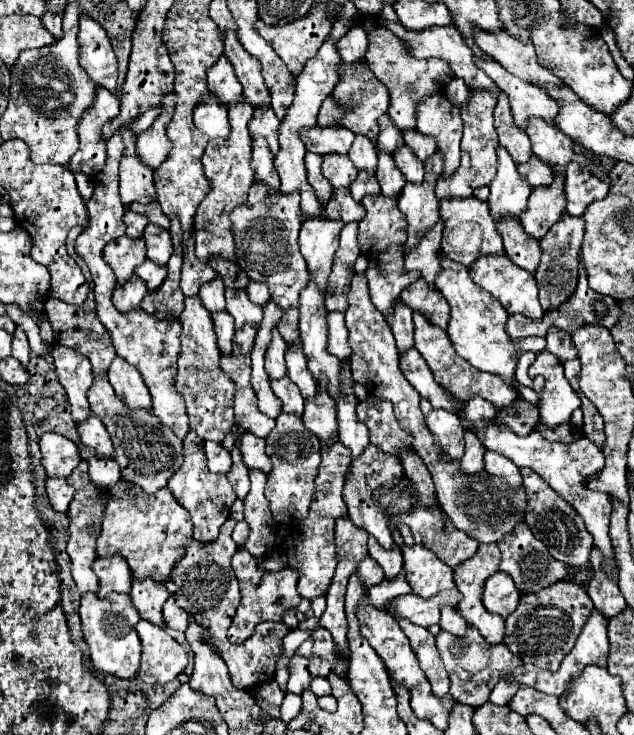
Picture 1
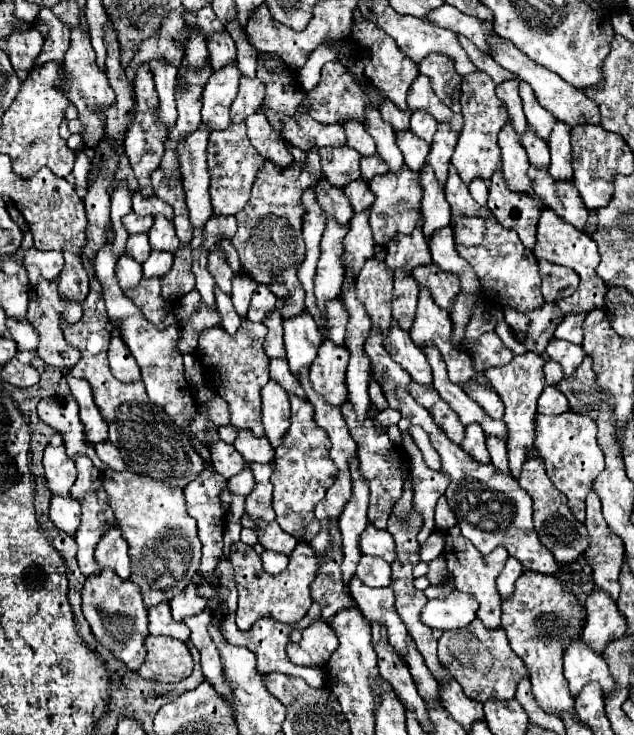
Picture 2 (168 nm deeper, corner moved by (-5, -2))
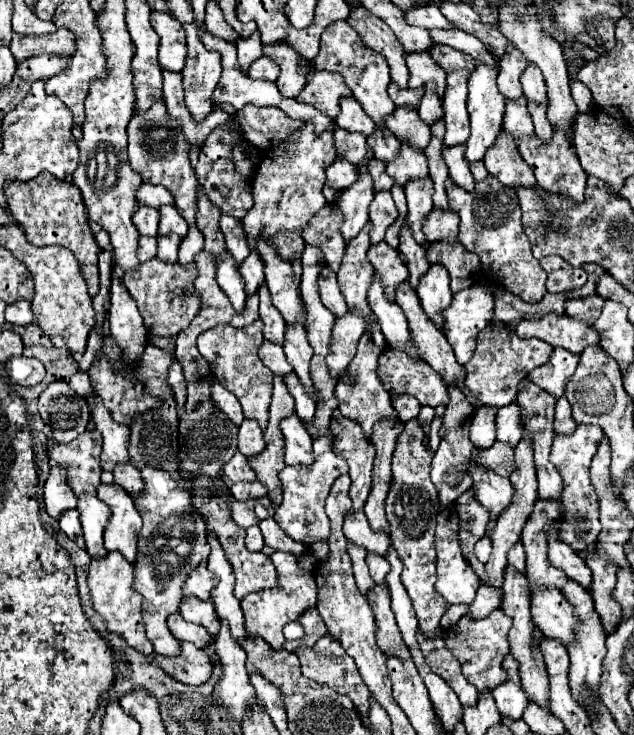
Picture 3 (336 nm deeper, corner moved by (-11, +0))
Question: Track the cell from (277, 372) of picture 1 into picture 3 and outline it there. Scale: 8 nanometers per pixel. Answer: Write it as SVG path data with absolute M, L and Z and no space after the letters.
M262 284L258 288L258 296L260 296L260 320L264 322L264 338L272 340L276 344L284 344L286 324L284 324L284 318L280 316L280 312L276 310L276 306L270 302L266 284Z

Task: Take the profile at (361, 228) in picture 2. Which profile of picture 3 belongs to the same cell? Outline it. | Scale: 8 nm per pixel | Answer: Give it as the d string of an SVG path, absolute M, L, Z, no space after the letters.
M376 192L372 204L370 204L370 242L378 244L384 240L384 232L386 228L398 218L398 210L394 206L392 194L390 192Z

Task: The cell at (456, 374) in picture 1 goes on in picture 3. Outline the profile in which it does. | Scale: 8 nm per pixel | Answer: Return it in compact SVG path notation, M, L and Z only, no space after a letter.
M440 264L430 266L426 276L420 280L416 294L422 302L424 312L436 324L436 328L444 328L444 308L448 308L452 300L448 272Z

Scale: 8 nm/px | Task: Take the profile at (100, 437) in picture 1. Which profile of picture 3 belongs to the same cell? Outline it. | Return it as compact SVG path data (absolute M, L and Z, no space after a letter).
M124 462L124 464L116 464L114 468L114 478L118 484L122 484L122 488L130 494L140 492L142 486L142 478L140 478L140 470L132 464L132 462Z

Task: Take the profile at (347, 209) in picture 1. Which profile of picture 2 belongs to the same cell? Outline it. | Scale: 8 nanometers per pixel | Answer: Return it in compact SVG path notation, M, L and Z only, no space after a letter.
M358 178L358 180L354 180L354 182L350 182L350 184L344 186L346 196L350 198L352 208L354 208L356 212L362 212L362 210L370 208L372 202L374 202L374 194L372 194L370 186L366 186L366 184L368 184L368 182L366 182L364 178Z

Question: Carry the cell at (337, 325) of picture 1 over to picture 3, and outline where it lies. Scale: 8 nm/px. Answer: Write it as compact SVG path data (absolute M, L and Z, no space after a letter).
M324 266L322 272L320 272L320 280L318 280L318 286L320 286L320 296L322 296L322 304L336 316L344 316L348 312L348 306L344 302L344 296L340 294L338 290L338 282L336 282L336 274Z

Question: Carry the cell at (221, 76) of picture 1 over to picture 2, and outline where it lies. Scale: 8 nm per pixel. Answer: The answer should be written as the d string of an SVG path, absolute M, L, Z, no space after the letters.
M218 32L208 38L208 52L210 52L210 64L214 70L234 62L234 58L236 58L234 40L226 32Z

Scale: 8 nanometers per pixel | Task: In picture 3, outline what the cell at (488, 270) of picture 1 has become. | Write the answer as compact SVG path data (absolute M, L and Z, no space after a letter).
M488 176L488 180L476 182L474 192L464 192L460 186L448 180L446 192L450 208L460 216L458 242L466 250L478 254L482 262L482 276L488 280L488 284L502 286L504 290L520 296L524 302L540 302L546 294L546 272L532 256L530 240L520 222L520 204L516 190L506 188L494 176Z

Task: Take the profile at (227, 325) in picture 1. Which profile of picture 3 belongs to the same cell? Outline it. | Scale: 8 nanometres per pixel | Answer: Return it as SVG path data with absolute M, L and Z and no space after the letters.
M224 252L220 256L220 262L218 262L218 272L216 272L216 282L218 286L222 288L222 292L230 298L234 310L238 314L244 312L244 300L246 300L246 294L244 294L244 280L238 272L238 268L232 264L234 260L228 256L228 252Z

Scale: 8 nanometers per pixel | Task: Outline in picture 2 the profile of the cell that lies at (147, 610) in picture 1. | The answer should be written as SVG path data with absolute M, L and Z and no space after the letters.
M162 602L162 606L154 606L148 610L148 620L150 620L150 634L156 636L172 636L176 640L190 640L190 630L184 622L176 622L170 614L168 602Z

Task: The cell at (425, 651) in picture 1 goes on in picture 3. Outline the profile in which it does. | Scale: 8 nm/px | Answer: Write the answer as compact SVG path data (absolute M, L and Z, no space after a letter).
M410 420L404 424L396 440L396 450L392 456L392 486L386 498L386 518L390 524L390 540L394 550L398 552L404 570L402 570L402 584L414 604L420 630L426 636L436 636L438 622L448 610L446 600L434 590L436 582L436 550L434 550L434 528L436 528L436 514L438 514L438 494L430 480L430 462L432 450L424 446L424 430L420 428L418 420Z

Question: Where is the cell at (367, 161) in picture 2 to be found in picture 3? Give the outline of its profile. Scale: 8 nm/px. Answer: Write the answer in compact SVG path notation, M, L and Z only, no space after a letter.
M376 130L368 138L368 148L370 148L370 154L376 160L382 160L382 162L390 164L392 160L396 160L396 156L400 152L400 142L396 140L396 136L392 136L392 132L380 132L380 130Z

